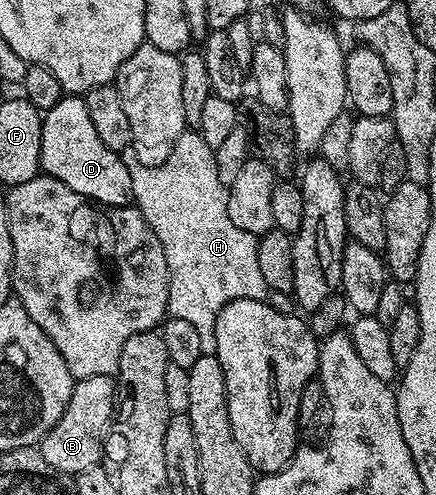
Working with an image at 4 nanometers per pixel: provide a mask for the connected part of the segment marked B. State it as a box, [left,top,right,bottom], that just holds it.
[38,375,118,477]

